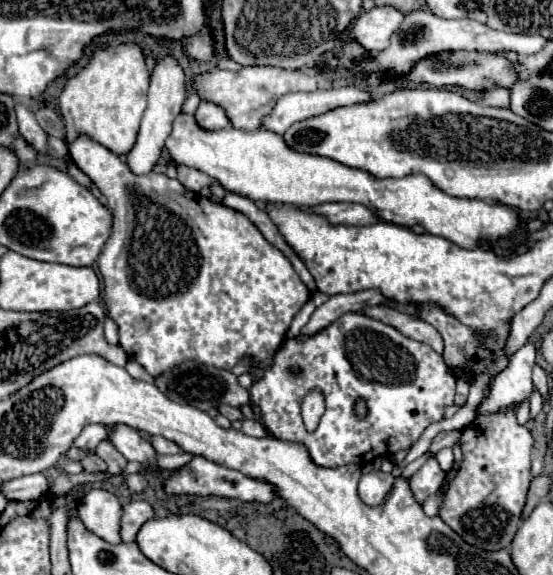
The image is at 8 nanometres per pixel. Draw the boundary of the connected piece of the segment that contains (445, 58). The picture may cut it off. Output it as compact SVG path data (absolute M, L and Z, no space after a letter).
M442 52L442 54L428 56L428 58L420 60L406 78L412 82L428 82L430 86L462 86L462 88L470 88L470 90L480 92L480 90L492 88L492 86L512 88L518 74L508 60L504 60L496 54L488 54L488 52Z

